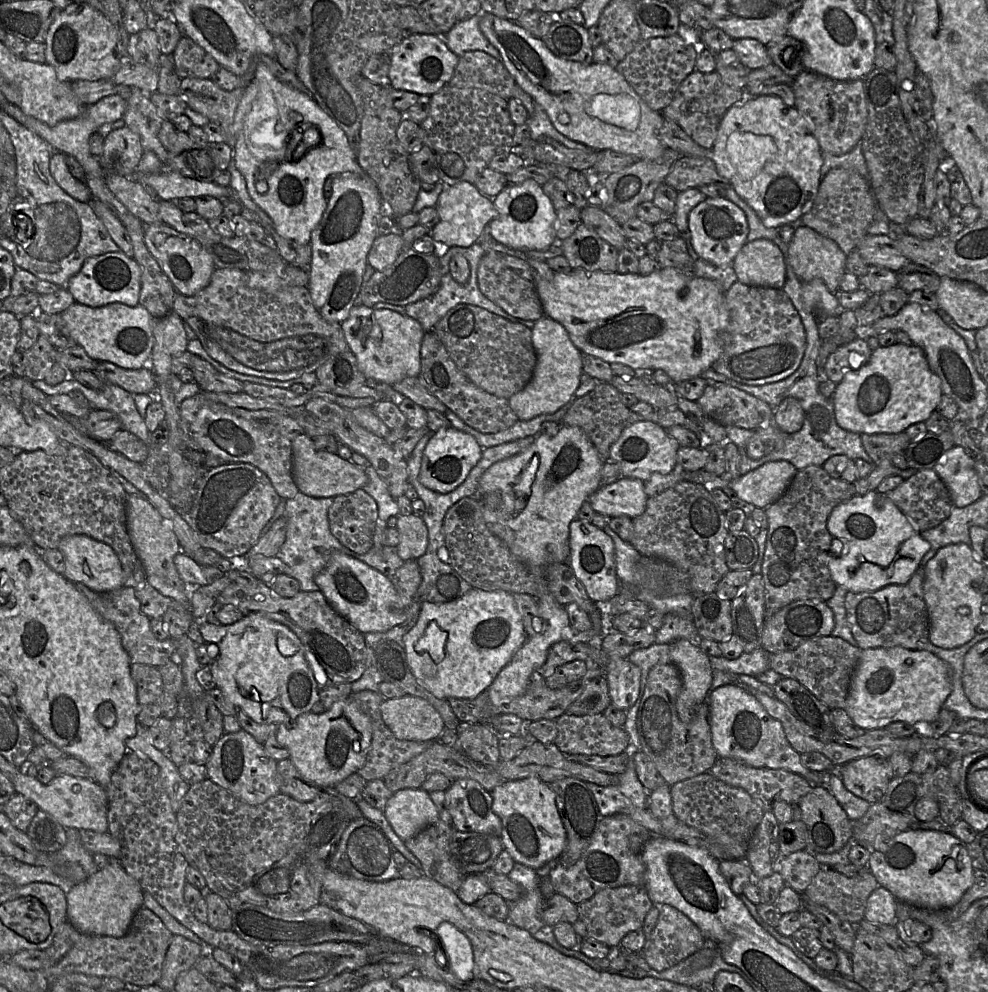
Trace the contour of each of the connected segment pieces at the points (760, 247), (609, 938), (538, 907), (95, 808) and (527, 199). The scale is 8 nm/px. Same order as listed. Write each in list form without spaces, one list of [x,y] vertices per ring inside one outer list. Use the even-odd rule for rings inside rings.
[[[768,239],[747,242],[732,262],[737,281],[750,286],[782,289],[786,282],[786,258]]]
[[[625,885],[606,888],[595,893],[590,899],[577,905],[578,917],[587,929],[587,938],[617,948],[623,937],[631,931],[642,928],[647,913],[654,907],[643,886]]]
[[[540,887],[526,891],[521,898],[508,902],[509,913],[505,922],[528,931],[536,940],[550,945],[562,954],[576,958],[596,971],[601,970],[594,963],[595,958],[587,957],[579,949],[563,947],[557,942],[553,927],[545,925],[542,919],[544,901],[547,898],[541,893]]]
[[[22,771],[9,778],[18,794],[33,801],[40,810],[49,813],[64,828],[92,830],[98,833],[108,832],[106,792],[91,778],[58,774],[50,783],[43,784],[36,777]]]
[[[534,180],[508,184],[493,199],[497,216],[489,224],[494,240],[512,249],[545,250],[556,238],[557,214],[542,185]]]

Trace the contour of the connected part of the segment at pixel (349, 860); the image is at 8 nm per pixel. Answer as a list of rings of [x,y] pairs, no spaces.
[[[354,799],[363,817],[352,820],[345,828],[336,851],[328,859],[328,865],[334,871],[366,881],[384,882],[400,876],[393,859],[397,850],[404,857],[420,868],[420,861],[405,846],[404,841],[394,832],[382,810],[372,807],[364,799]]]

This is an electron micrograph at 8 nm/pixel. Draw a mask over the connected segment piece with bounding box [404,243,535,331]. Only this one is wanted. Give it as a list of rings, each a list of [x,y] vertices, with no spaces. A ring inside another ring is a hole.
[[[474,243],[469,247],[456,247],[456,251],[451,254],[451,258],[456,255],[461,254],[463,255],[470,266],[470,276],[466,283],[458,283],[450,274],[447,272],[442,275],[440,287],[438,290],[431,296],[418,300],[414,303],[408,304],[405,306],[405,314],[415,320],[417,320],[425,331],[433,330],[436,326],[437,322],[441,320],[444,315],[453,307],[457,306],[458,304],[472,304],[486,310],[497,314],[511,322],[516,322],[527,326],[528,328],[532,329],[534,327],[535,321],[532,320],[525,320],[522,318],[514,317],[504,311],[500,306],[489,300],[479,289],[478,282],[477,282],[477,270],[479,261],[484,255],[484,249],[479,243]]]

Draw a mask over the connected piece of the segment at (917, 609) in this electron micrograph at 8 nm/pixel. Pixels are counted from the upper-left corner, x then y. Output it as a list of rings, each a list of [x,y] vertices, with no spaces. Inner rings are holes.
[[[919,565],[906,584],[888,585],[872,592],[847,593],[847,620],[861,650],[896,646],[915,650],[919,643],[929,641],[930,619],[923,595],[924,577],[925,565]]]

